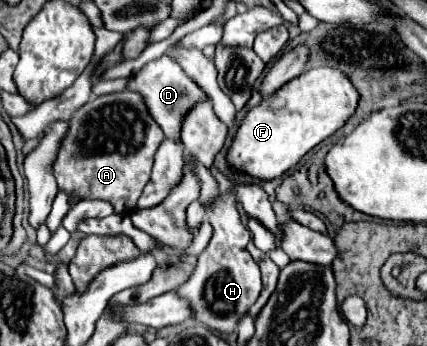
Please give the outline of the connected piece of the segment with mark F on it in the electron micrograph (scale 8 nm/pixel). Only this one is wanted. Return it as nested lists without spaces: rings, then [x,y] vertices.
[[[335,68],[309,70],[247,112],[225,152],[231,170],[255,180],[273,180],[295,166],[313,146],[337,132],[357,108],[359,94],[347,76]]]

